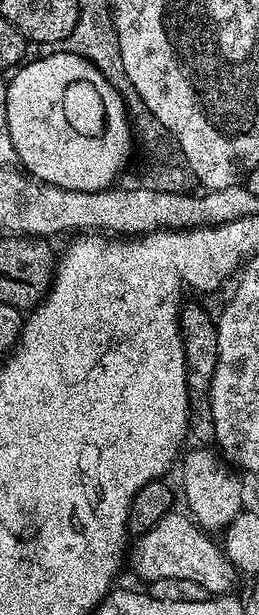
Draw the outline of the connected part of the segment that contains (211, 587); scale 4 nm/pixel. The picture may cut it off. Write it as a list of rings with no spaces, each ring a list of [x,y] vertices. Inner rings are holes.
[[[172,513],[161,517],[149,533],[138,536],[129,551],[129,567],[143,578],[143,581],[161,577],[181,577],[185,581],[197,581],[208,596],[226,595],[237,578],[235,566],[227,559],[222,546],[215,543],[210,534],[195,522],[190,514]]]

